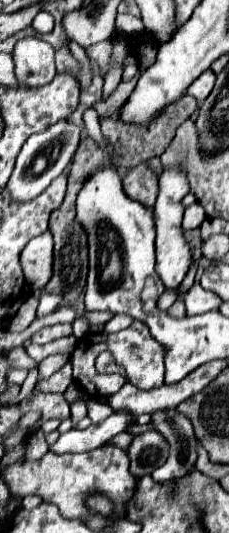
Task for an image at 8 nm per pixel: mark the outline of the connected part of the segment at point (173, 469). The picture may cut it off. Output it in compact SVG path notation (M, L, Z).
M171 409L153 413L153 423L157 425L157 431L165 435L167 441L171 443L171 455L159 469L151 473L151 477L161 483L185 475L195 465L197 459L195 433L189 419Z

